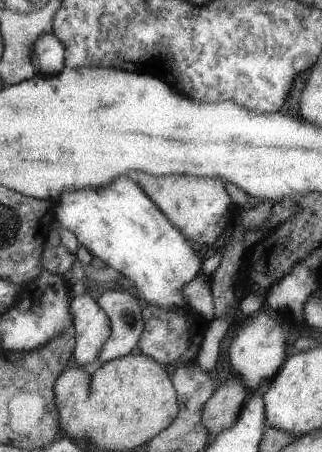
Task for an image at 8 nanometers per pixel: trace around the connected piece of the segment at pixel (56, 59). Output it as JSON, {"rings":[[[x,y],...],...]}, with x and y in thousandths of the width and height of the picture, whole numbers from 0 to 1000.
{"rings":[[[140,71],[102,93],[90,135],[124,168],[180,164],[202,144],[199,108],[158,71]]]}

